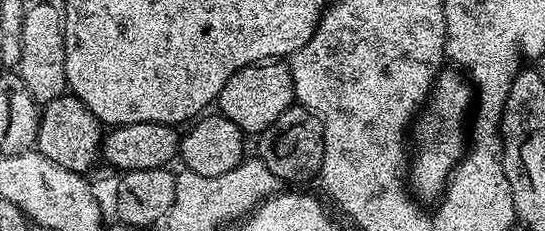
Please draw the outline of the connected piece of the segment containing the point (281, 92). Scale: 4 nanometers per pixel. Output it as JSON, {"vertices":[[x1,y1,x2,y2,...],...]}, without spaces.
{"vertices":[[263,63,261,65,249,65,224,83,216,102,216,109,221,116,228,118,236,127,240,127,243,134,261,135,265,129,290,106,295,104,294,84,290,74,290,66,286,63]]}

